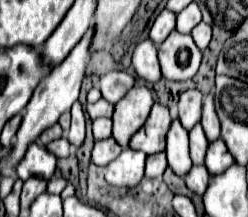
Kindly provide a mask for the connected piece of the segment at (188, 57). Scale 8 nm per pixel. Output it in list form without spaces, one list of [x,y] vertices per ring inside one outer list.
[[[174,30],[158,46],[158,60],[162,68],[162,78],[190,80],[198,72],[202,52],[198,50],[190,34],[180,34],[178,30]]]

